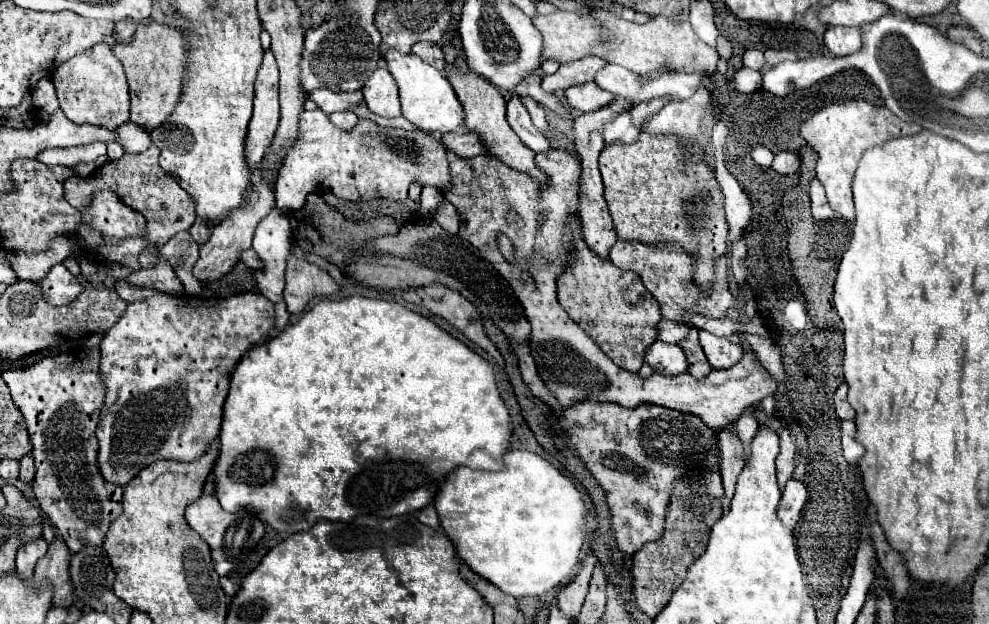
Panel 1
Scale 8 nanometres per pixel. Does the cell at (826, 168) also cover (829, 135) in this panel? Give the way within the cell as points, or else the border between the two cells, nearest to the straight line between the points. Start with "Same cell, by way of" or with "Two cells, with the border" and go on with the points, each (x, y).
Same cell, by way of (826, 152)

